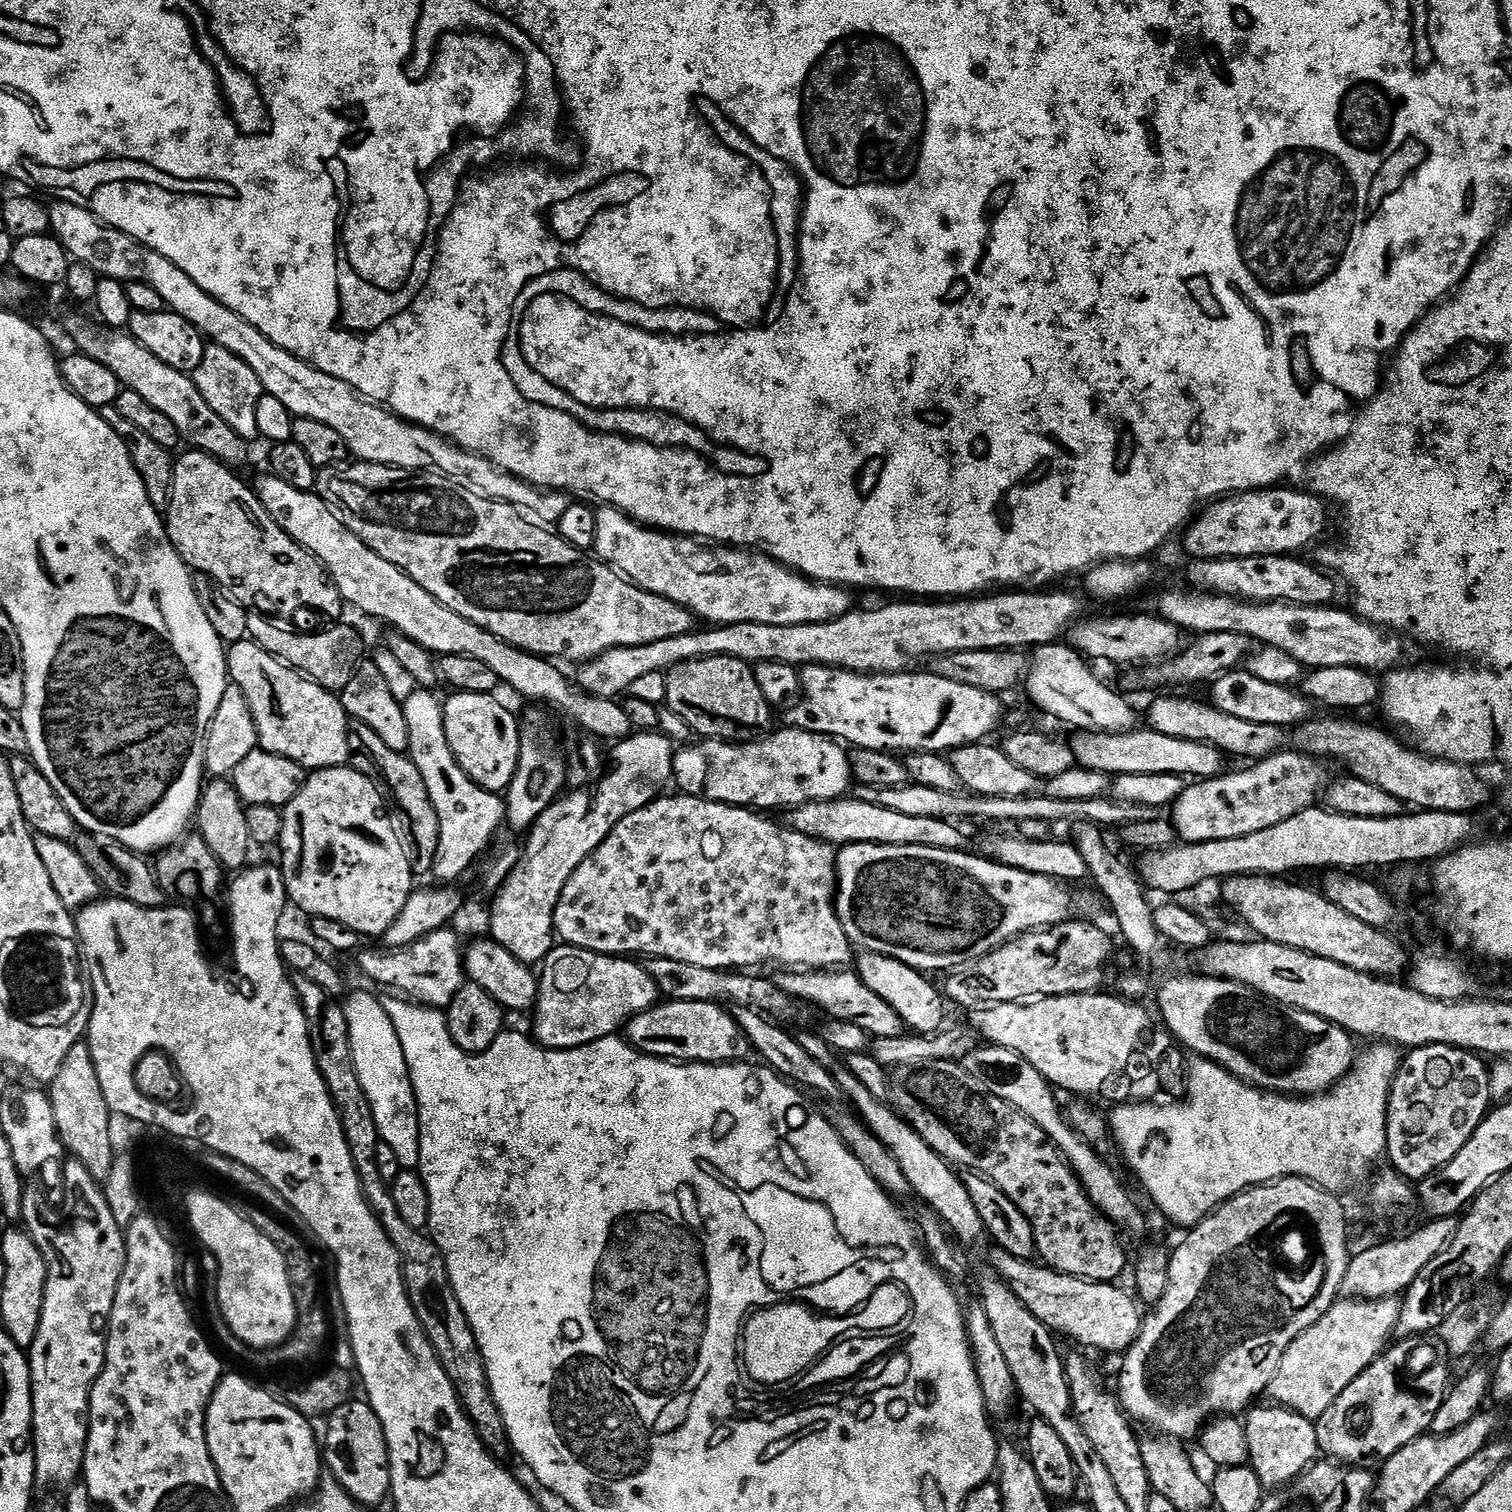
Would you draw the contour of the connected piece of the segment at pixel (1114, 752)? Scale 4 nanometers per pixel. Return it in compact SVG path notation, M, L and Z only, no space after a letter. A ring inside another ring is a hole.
M1151 730L1131 732L1081 732L1071 737L1072 752L1081 768L1109 774L1174 774L1185 778L1211 778L1221 775L1225 757L1214 747L1202 742L1170 738Z

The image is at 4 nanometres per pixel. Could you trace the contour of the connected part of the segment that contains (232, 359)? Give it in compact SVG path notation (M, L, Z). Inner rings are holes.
M209 343L192 377L202 398L205 398L210 408L221 415L236 434L246 442L259 439L255 410L265 391L258 379L258 374L255 374L246 362L230 353L230 350L226 350L225 347Z

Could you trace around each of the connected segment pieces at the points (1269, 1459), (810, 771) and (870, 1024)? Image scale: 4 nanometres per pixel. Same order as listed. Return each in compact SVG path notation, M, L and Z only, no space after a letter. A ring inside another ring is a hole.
M1267 1406L1268 1408L1253 1407L1247 1413L1248 1420L1243 1421L1248 1439L1248 1454L1250 1466L1264 1483L1265 1489L1283 1488L1297 1480L1321 1455L1316 1425L1313 1421L1299 1416L1289 1408Z
M784 726L781 732L773 731L764 739L753 740L747 744L707 738L696 743L700 744L692 742L681 747L672 758L672 780L686 796L697 796L703 800L716 800L720 804L753 810L768 810L764 808L791 810L800 804L819 800L839 800L847 793L844 791L847 790L848 784L853 783L849 753L835 739L820 736L817 732Z
M784 970L781 976L775 977L776 984L787 996L793 996L798 1002L808 1004L821 1004L831 1015L836 1018L843 1018L850 1023L856 1023L869 1037L898 1036L905 1031L904 1023L898 1018L898 1014L874 990L870 990L860 981L859 976L852 970Z

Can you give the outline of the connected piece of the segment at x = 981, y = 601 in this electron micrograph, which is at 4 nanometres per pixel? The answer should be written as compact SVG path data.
M1000 590L995 594L980 594L975 598L948 598L943 602L908 602L912 604L884 604L881 608L868 608L865 612L853 610L845 614L842 618L831 620L830 622L818 622L817 624L799 624L798 626L770 626L769 624L755 624L754 622L742 622L741 624L726 624L723 626L712 626L709 632L699 632L693 630L682 634L678 638L662 638L662 642L650 642L646 646L626 646L625 648L615 648L609 652L604 652L600 656L595 656L593 660L585 660L579 665L580 677L578 683L585 692L591 696L597 696L603 700L616 700L627 693L628 687L638 678L646 674L655 672L667 673L668 669L675 664L681 664L687 660L697 660L703 656L733 656L739 660L746 660L755 666L758 664L791 664L793 666L803 666L805 664L821 664L827 668L844 668L848 672L866 672L875 674L877 672L907 672L915 669L916 664L927 661L933 656L941 656L947 652L961 652L962 650L1035 650L1042 644L1055 644L1067 633L1068 629L1085 615L1084 604L1072 592L1024 592L1028 590Z

